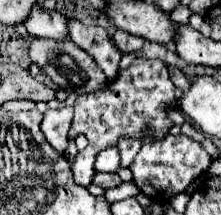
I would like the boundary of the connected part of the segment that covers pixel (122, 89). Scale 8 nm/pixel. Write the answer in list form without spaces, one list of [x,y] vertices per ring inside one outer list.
[[[136,58],[126,70],[118,70],[116,78],[100,92],[100,94],[82,94],[74,102],[74,118],[68,130],[68,138],[76,138],[84,134],[88,138],[88,146],[78,152],[72,172],[74,180],[80,186],[90,186],[94,176],[94,160],[96,154],[104,148],[116,146],[118,138],[138,138],[144,140],[144,134],[150,132],[156,140],[162,140],[170,128],[172,120],[168,118],[170,108],[178,108],[176,86],[170,80],[168,66],[162,60]]]

